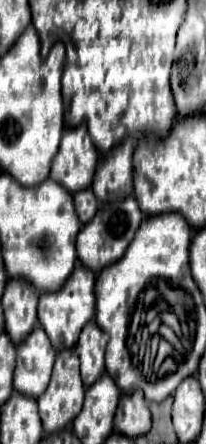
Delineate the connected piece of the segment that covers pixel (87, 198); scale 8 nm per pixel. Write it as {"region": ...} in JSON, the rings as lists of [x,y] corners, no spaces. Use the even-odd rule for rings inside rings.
{"region":[[[82,190],[78,194],[74,194],[74,206],[76,206],[76,214],[78,214],[78,220],[82,224],[90,222],[90,218],[94,218],[94,214],[98,212],[98,200],[94,196],[92,190]]]}

